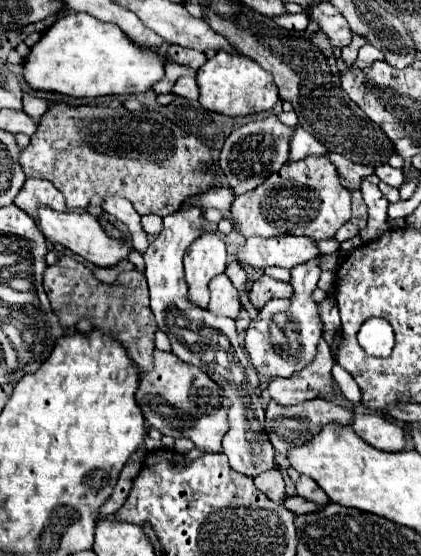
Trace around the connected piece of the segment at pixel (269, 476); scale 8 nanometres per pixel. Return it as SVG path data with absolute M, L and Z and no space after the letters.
M270 470L270 472L264 472L262 476L256 476L254 480L256 488L260 492L264 492L272 502L284 502L286 498L286 490L284 490L284 480L282 480L282 474L280 470Z

